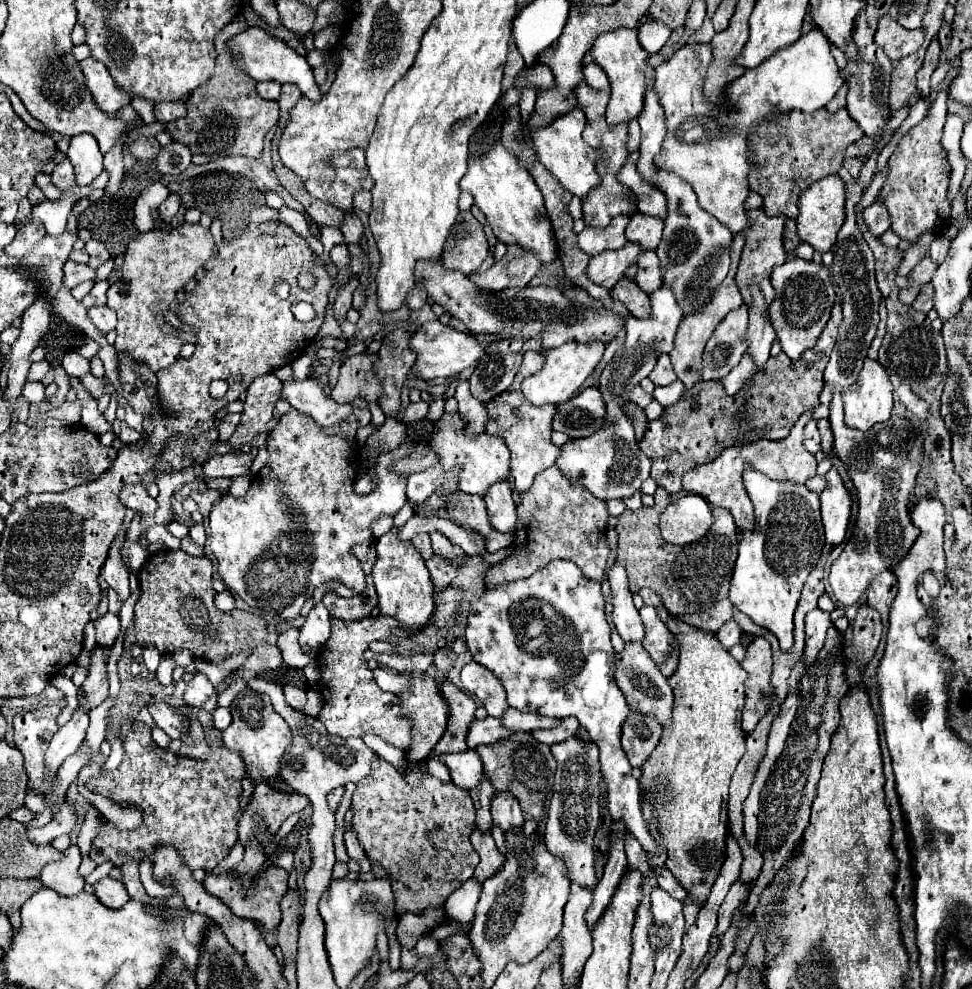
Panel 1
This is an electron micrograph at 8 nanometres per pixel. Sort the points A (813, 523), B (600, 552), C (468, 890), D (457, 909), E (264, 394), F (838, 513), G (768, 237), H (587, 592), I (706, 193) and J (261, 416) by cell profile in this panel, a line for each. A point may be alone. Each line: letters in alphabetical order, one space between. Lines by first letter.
A
B
C D
E J
F
G
H
I

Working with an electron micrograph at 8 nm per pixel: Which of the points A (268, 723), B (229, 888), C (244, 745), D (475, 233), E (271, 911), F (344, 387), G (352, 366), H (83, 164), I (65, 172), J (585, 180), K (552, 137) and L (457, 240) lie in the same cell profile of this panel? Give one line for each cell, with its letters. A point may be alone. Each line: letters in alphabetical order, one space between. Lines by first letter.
A C
B E
D L
F G
H
I
J K

